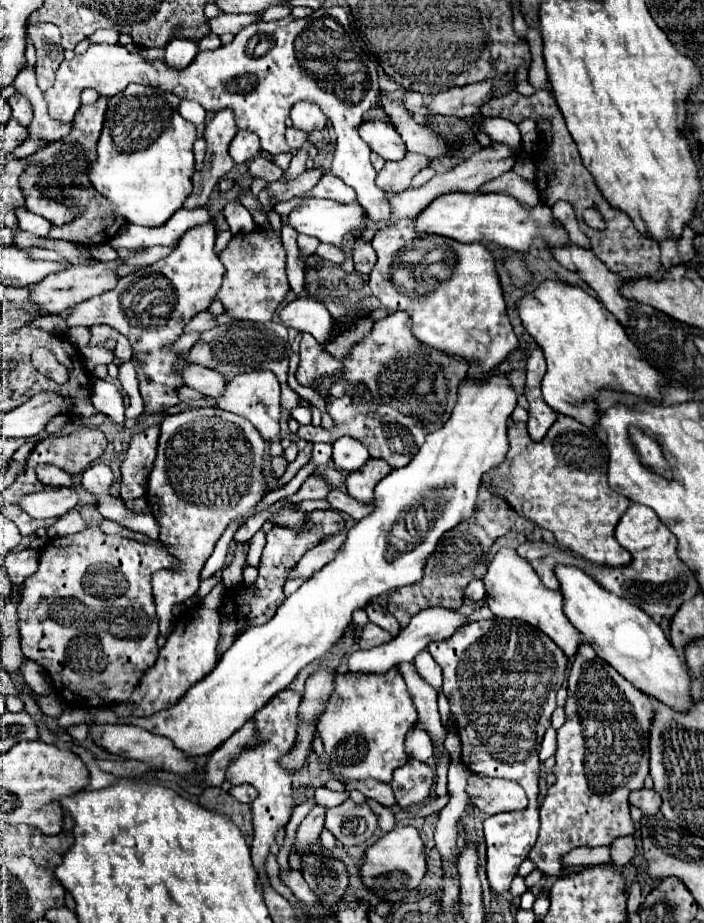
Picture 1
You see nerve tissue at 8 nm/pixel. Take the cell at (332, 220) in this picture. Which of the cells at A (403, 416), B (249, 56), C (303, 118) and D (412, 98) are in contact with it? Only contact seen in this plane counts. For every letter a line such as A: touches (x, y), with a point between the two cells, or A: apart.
A: apart
B: touches (362, 206)
C: apart
D: apart

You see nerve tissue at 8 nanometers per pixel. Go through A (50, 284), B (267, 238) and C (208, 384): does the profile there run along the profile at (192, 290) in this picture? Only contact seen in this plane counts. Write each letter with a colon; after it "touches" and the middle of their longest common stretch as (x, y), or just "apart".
A: touches (95, 295)
B: touches (223, 275)
C: touches (177, 372)

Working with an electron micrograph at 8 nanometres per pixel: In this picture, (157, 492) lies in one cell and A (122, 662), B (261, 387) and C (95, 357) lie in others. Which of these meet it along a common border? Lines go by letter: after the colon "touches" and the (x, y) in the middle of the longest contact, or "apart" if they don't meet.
A: touches (152, 587)
B: touches (246, 420)
C: apart

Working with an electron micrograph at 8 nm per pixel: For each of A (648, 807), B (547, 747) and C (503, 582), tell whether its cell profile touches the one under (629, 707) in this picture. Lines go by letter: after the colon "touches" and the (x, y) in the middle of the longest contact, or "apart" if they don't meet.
A: touches (631, 792)
B: touches (556, 743)
C: touches (576, 649)

